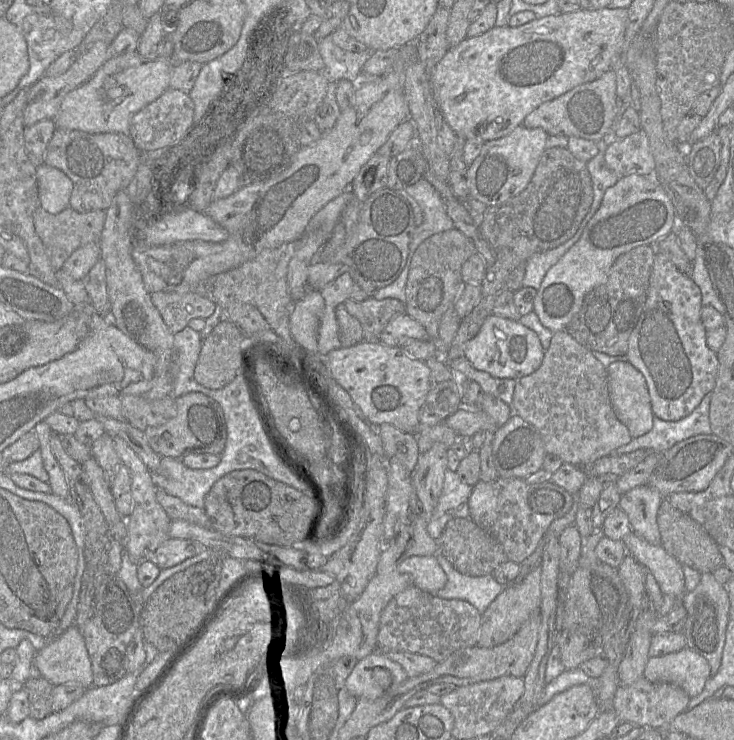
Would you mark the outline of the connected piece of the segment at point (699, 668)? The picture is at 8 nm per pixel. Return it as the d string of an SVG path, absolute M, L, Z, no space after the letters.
M685 647L664 656L650 657L643 677L650 682L675 684L694 698L703 691L709 679L710 666L703 656Z

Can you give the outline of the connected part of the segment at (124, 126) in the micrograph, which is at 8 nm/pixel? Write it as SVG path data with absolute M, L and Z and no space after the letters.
M137 51L108 58L88 81L64 97L53 119L55 127L87 133L128 134L133 115L169 88L174 65L172 59L147 60Z

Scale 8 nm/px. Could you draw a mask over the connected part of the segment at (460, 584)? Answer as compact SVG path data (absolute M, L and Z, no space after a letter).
M439 548L434 556L447 577L445 586L437 592L437 596L441 598L465 600L482 615L504 589L504 586L498 583L492 574L485 576L461 574L439 552Z

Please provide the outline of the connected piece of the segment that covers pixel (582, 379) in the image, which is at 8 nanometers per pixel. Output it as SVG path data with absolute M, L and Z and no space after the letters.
M566 331L553 333L539 368L516 380L511 406L514 413L539 432L546 453L558 456L564 463L587 466L598 458L609 456L632 440L628 428L617 418L611 405L607 369L591 350L578 343Z

